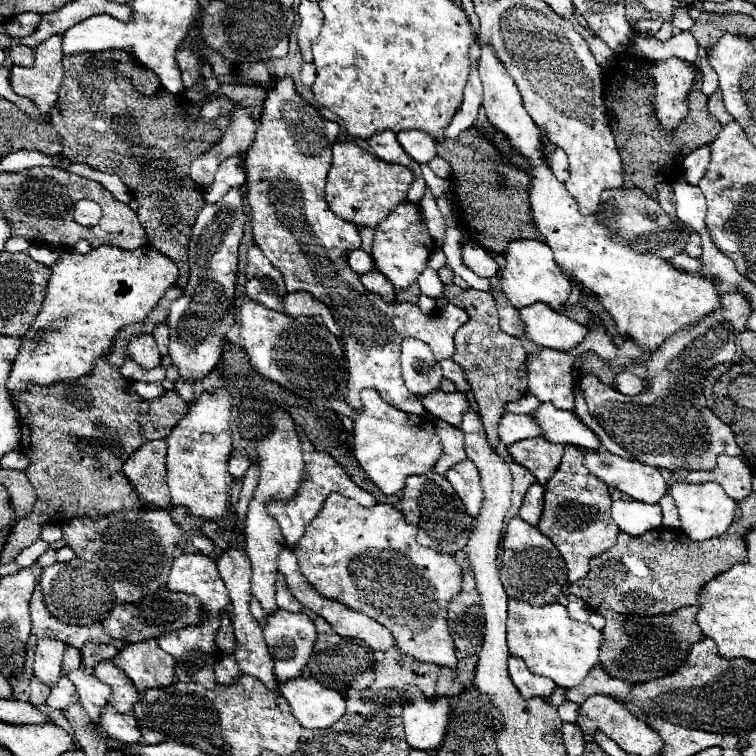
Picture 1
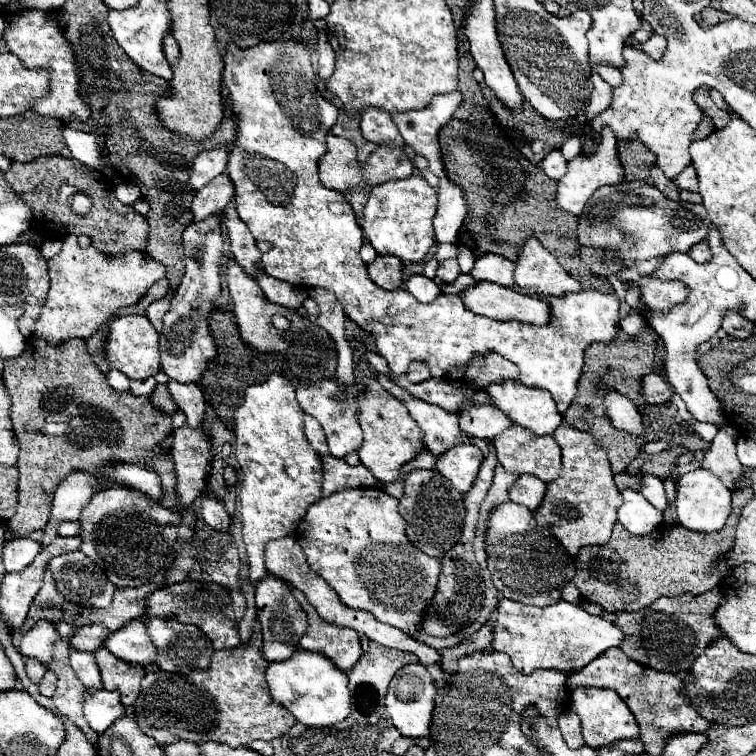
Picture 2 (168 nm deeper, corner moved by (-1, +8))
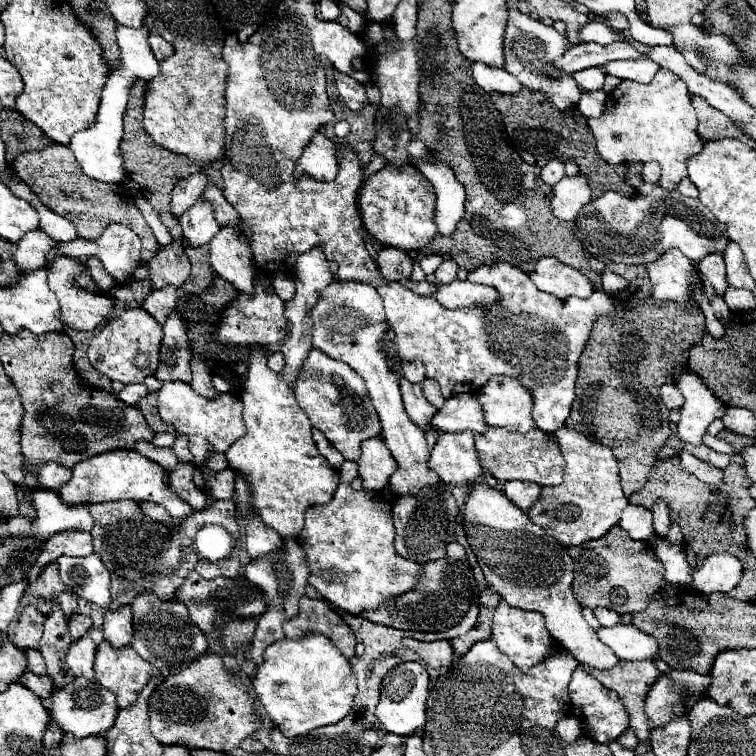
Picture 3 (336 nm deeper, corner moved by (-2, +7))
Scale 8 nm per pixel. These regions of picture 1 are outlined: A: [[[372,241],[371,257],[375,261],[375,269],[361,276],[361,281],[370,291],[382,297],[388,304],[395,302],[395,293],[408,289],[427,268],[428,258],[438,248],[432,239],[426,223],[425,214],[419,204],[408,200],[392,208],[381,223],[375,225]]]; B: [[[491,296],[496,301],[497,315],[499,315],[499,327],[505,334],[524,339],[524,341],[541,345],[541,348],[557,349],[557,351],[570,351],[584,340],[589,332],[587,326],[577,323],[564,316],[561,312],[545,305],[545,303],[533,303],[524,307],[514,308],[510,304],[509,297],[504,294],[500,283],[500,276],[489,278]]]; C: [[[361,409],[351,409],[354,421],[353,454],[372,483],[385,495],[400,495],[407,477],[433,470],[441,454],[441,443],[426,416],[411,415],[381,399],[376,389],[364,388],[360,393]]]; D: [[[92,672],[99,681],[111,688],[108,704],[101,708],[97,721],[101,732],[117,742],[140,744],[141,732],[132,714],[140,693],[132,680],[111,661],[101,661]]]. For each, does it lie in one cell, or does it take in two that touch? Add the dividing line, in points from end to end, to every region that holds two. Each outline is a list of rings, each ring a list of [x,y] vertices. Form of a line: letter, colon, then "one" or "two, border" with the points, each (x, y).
A: two, border (375, 268), (391, 282), (396, 290)
B: two, border (517, 308), (516, 316), (520, 321), (524, 338)
C: one
D: two, border (108, 703), (120, 712), (131, 712)

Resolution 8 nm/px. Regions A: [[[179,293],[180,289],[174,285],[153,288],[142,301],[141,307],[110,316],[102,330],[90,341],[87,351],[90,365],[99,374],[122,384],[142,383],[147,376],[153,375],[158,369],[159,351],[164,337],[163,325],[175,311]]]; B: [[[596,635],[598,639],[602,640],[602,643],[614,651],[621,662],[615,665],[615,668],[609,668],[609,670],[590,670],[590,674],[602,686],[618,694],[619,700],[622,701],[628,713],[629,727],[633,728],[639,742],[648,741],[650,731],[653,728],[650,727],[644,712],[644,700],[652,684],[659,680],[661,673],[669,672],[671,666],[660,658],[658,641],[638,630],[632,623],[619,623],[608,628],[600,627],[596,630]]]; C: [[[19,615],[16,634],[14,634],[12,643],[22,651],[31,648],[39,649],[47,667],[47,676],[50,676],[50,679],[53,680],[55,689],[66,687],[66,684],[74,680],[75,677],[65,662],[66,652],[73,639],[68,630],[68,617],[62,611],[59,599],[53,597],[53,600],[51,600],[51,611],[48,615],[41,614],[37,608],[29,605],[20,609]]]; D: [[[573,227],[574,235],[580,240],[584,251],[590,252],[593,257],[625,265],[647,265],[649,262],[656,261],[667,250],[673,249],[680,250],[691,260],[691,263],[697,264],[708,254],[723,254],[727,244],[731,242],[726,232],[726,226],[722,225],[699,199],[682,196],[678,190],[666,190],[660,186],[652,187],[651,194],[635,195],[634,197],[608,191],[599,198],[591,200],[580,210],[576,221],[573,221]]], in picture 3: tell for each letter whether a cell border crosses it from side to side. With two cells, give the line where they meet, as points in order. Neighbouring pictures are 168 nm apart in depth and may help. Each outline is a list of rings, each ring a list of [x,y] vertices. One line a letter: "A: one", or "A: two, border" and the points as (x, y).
A: two, border (141, 307), (152, 316), (162, 325)
B: two, border (621, 661), (623, 659), (627, 661), (649, 660), (660, 673)
C: two, border (45, 615), (39, 639), (39, 648)
D: one

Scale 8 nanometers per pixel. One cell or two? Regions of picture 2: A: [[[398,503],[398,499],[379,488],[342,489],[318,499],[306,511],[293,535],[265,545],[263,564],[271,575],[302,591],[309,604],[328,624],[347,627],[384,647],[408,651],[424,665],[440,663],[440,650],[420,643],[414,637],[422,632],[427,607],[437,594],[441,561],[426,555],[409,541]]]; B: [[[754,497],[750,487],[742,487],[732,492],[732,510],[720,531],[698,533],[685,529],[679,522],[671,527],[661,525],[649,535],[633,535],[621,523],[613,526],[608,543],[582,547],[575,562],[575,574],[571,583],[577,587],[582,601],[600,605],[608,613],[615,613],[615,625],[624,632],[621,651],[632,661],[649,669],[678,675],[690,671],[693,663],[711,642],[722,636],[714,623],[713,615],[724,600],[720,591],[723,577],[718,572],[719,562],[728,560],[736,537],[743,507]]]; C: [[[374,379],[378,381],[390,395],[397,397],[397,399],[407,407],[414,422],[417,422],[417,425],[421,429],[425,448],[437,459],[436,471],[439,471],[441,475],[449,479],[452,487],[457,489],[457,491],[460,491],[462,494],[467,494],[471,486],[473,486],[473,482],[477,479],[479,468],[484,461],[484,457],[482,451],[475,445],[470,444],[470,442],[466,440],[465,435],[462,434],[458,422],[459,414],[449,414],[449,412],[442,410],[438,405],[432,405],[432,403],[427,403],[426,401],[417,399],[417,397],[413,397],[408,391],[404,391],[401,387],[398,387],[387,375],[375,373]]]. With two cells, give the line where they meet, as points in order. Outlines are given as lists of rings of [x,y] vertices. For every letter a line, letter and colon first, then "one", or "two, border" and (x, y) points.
A: two, border (292, 535), (308, 566), (347, 606), (366, 610), (380, 622), (397, 626), (413, 637)
B: two, border (718, 587), (700, 594), (681, 592), (674, 596), (664, 595), (637, 610), (614, 612)
C: two, border (466, 440), (451, 446), (438, 459)

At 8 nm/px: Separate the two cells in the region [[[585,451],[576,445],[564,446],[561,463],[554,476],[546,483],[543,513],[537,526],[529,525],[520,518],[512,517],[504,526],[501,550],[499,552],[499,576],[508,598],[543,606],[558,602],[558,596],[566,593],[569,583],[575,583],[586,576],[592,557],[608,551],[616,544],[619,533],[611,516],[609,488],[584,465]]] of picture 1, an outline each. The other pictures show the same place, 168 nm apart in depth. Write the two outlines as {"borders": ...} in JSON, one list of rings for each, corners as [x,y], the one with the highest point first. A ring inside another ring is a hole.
{"borders":[[[[576,445],[564,446],[561,463],[546,483],[543,513],[538,529],[554,543],[567,566],[569,583],[586,576],[592,557],[608,551],[616,544],[619,533],[611,516],[609,488],[584,465],[585,451]]],[[[520,516],[506,522],[499,557],[500,581],[508,598],[543,606],[558,602],[558,596],[566,593],[569,581],[562,554],[548,537],[540,533],[538,526],[529,525]]]]}

